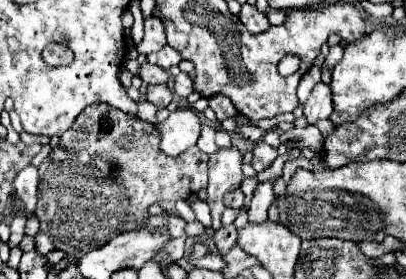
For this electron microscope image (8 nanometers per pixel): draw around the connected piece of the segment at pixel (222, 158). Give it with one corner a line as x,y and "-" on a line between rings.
227,147
219,149
217,153
211,155
209,159
209,207
211,207
211,217
213,217
213,229
221,227
221,213
225,211
223,205
223,195
231,189
237,189
243,181
243,171
241,171
241,151
237,147

